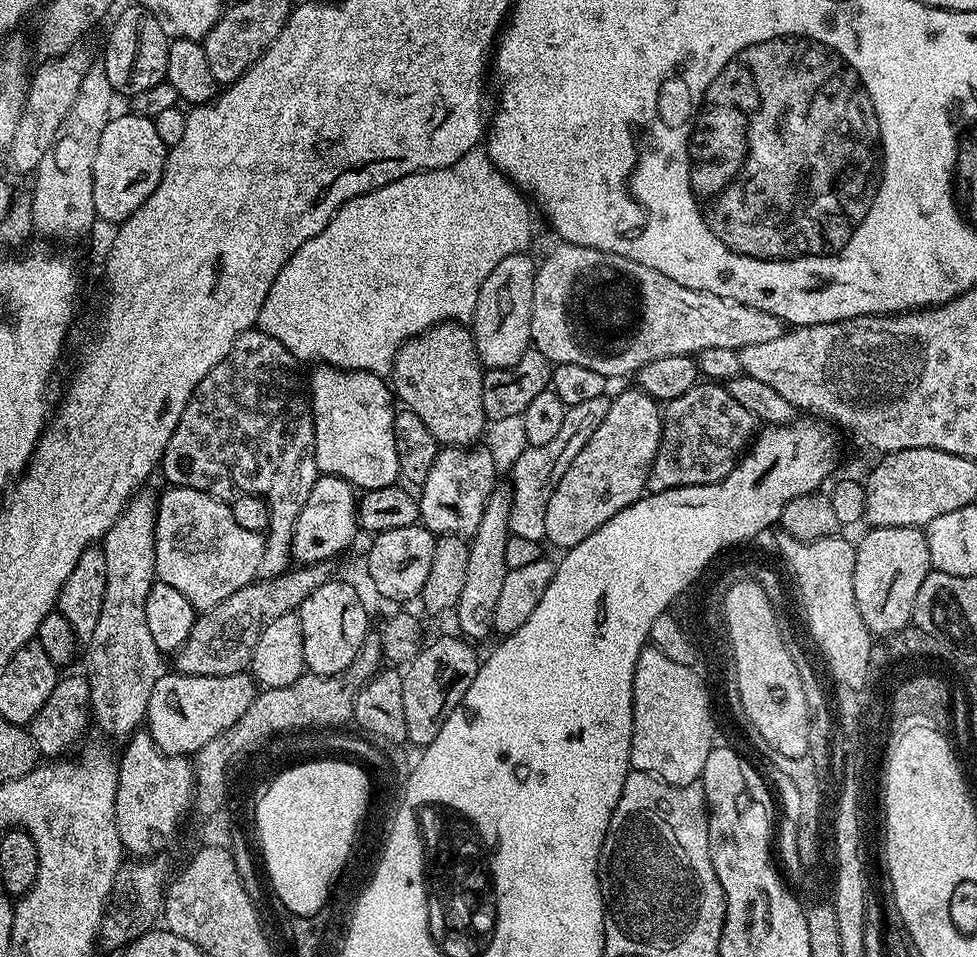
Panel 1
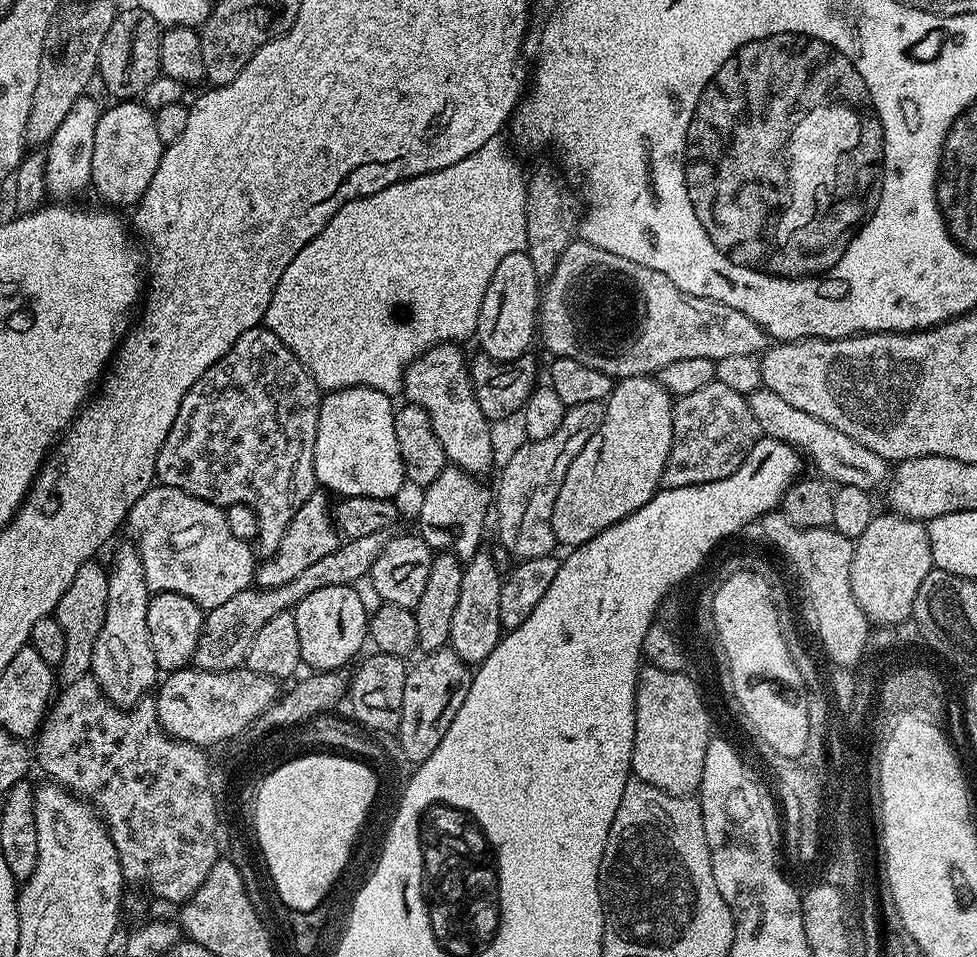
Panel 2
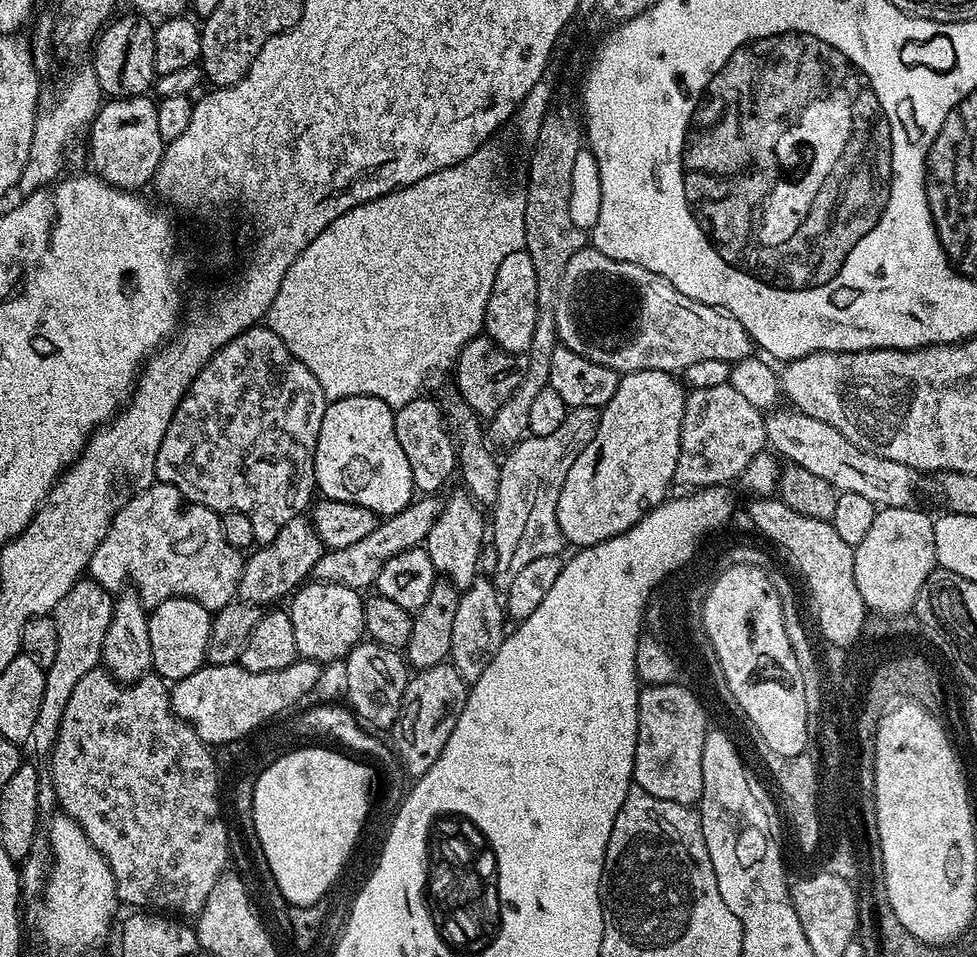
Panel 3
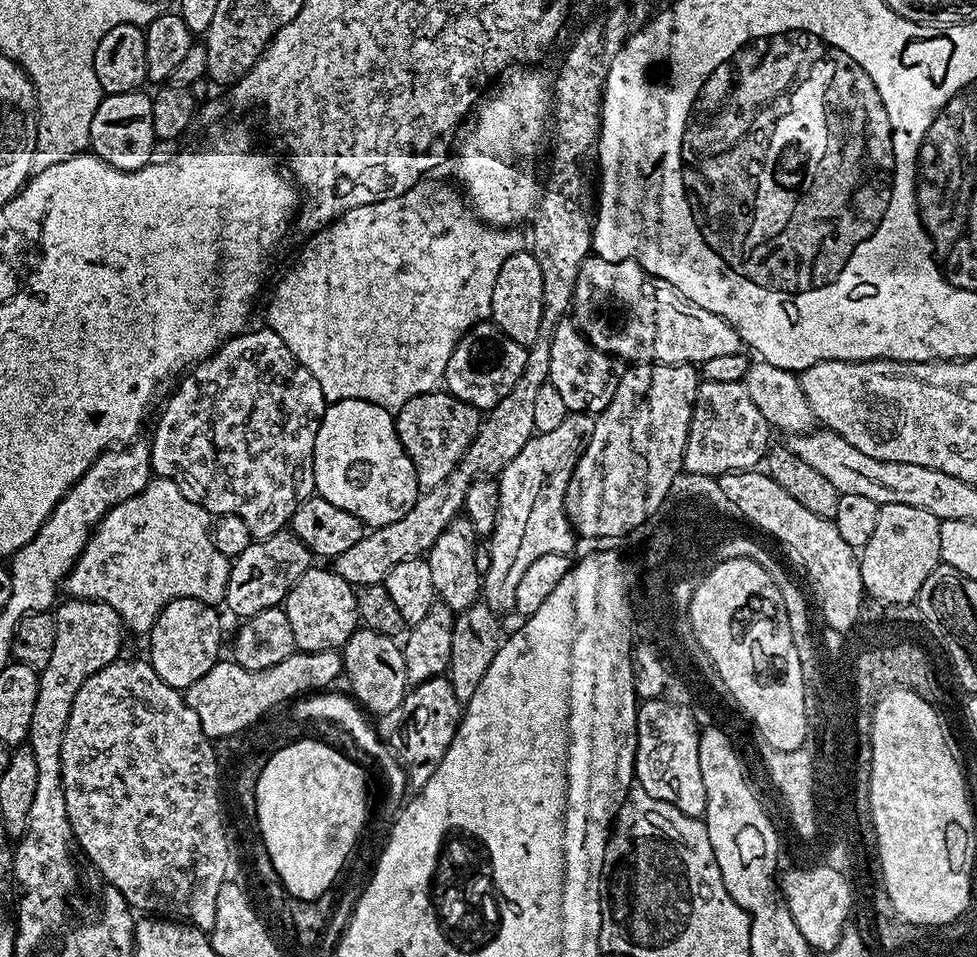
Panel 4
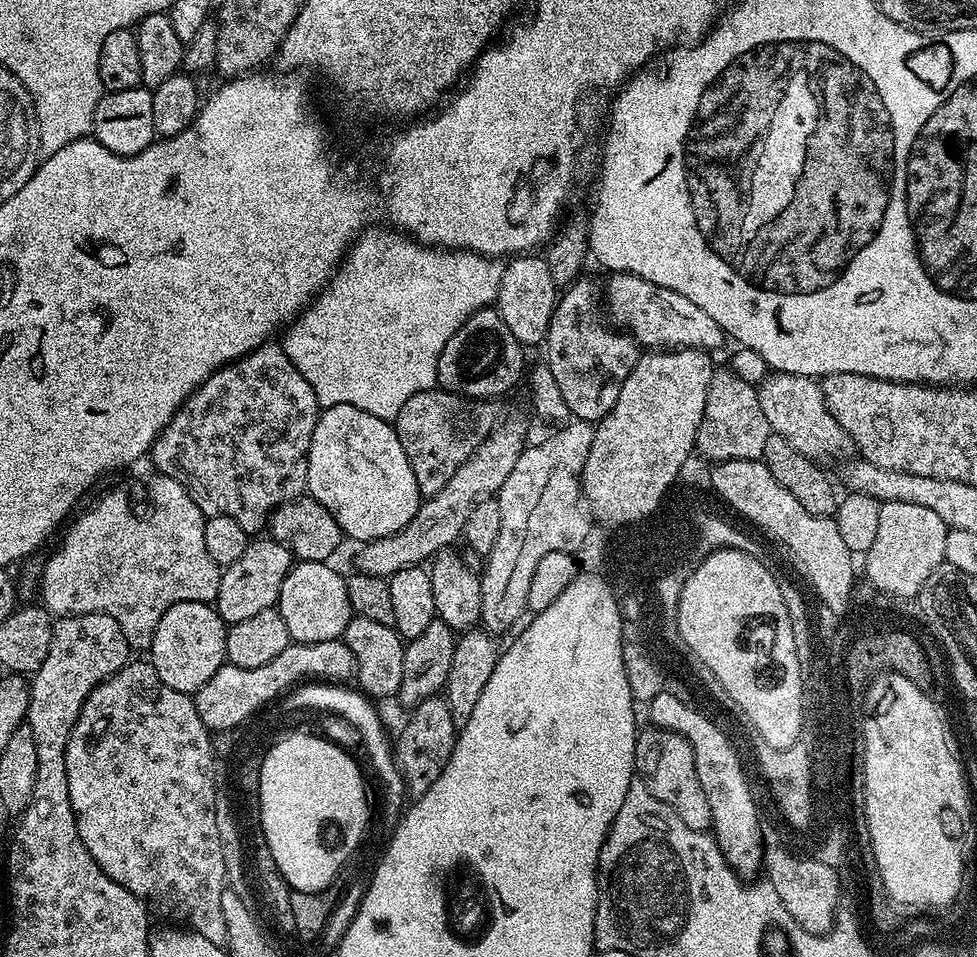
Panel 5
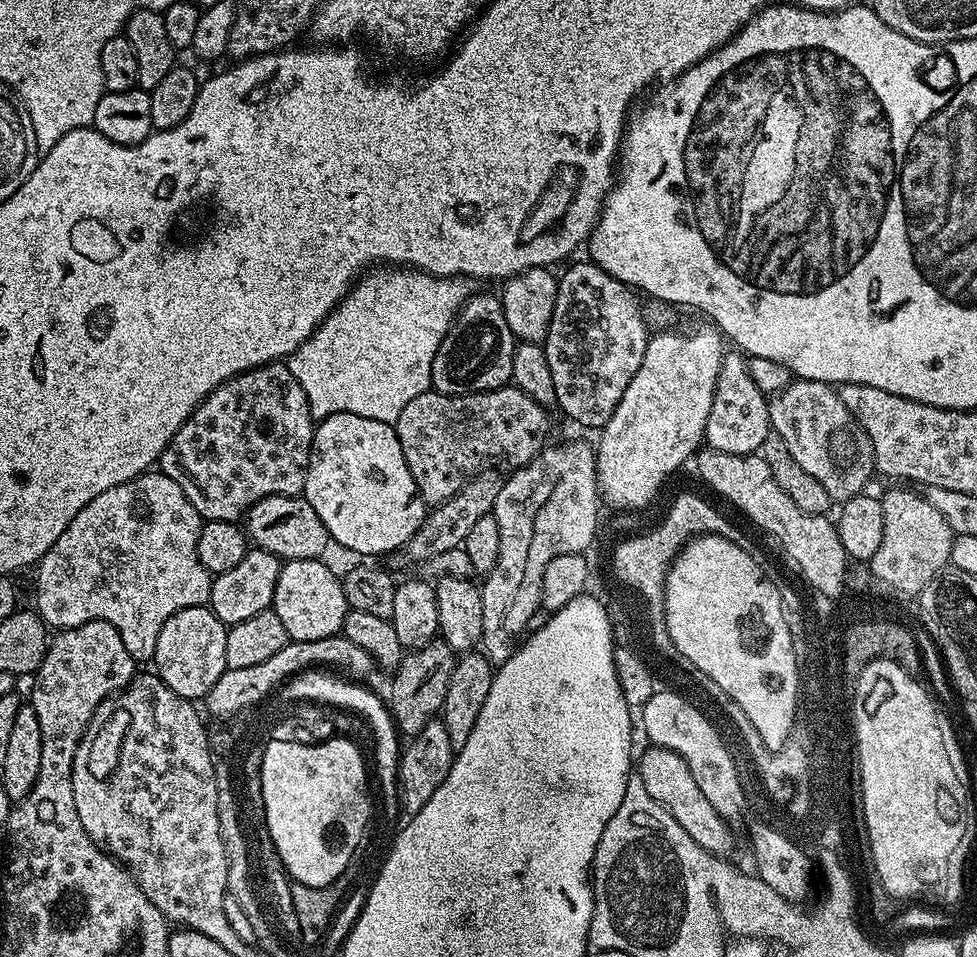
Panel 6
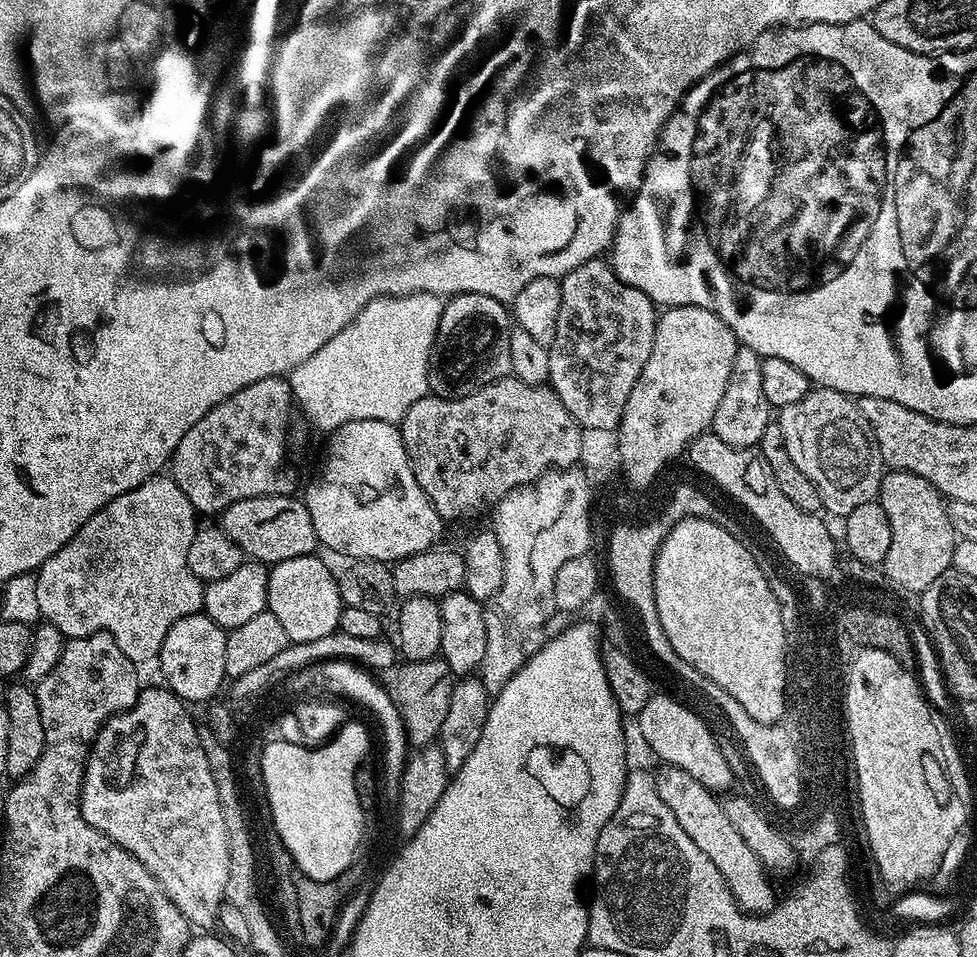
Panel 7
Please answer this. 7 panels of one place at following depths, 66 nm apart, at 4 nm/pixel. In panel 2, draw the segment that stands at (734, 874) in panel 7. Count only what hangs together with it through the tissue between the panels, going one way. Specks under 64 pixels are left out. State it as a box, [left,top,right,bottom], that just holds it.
[632,666,708,796]

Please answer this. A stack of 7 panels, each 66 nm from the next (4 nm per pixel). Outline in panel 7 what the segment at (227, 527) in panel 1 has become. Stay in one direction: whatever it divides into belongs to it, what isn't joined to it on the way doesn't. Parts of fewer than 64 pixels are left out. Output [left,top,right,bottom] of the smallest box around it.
[35,474,204,666]

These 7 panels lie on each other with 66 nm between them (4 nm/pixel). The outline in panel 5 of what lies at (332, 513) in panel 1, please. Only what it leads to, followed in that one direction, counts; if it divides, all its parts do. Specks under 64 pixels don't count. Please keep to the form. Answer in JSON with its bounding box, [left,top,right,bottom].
[214,538,294,625]

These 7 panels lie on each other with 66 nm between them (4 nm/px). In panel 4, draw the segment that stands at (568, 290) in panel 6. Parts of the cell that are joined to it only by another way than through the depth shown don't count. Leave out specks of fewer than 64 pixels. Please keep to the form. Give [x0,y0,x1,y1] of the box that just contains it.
[548,318,625,414]

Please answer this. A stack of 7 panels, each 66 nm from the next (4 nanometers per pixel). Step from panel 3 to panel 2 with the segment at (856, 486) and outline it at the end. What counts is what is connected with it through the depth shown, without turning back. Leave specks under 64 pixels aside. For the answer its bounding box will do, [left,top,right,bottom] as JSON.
[747,386,889,490]

